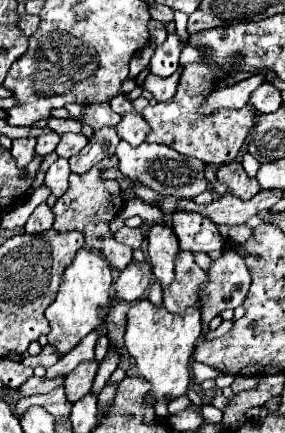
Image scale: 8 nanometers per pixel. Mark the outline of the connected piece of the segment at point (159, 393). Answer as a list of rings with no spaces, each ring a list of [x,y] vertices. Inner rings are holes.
[[[148,300],[136,302],[128,310],[128,326],[124,344],[130,356],[136,358],[136,366],[140,376],[150,382],[150,392],[146,394],[146,402],[156,406],[158,400],[168,398],[174,400],[178,396],[186,396],[192,384],[192,352],[196,340],[200,338],[200,312],[188,310],[184,316],[170,314],[166,308],[156,308]]]

